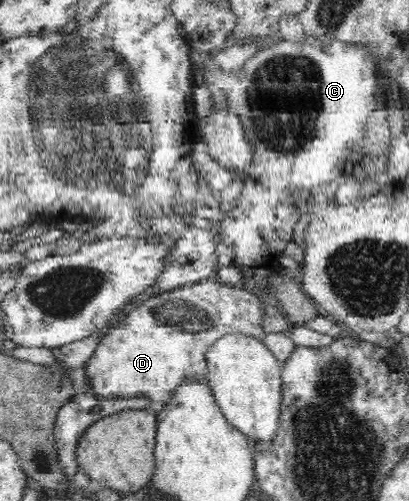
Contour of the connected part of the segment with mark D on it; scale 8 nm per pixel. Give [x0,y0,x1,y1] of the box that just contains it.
[84,277,266,406]

